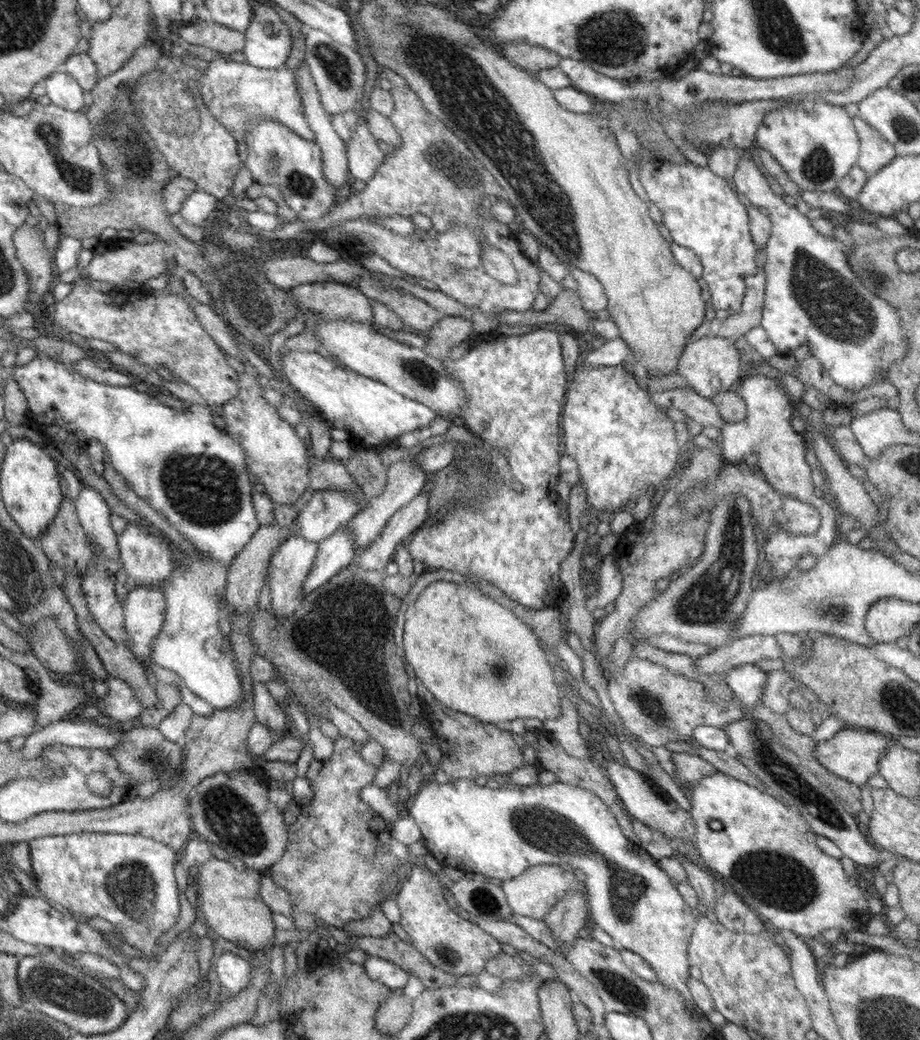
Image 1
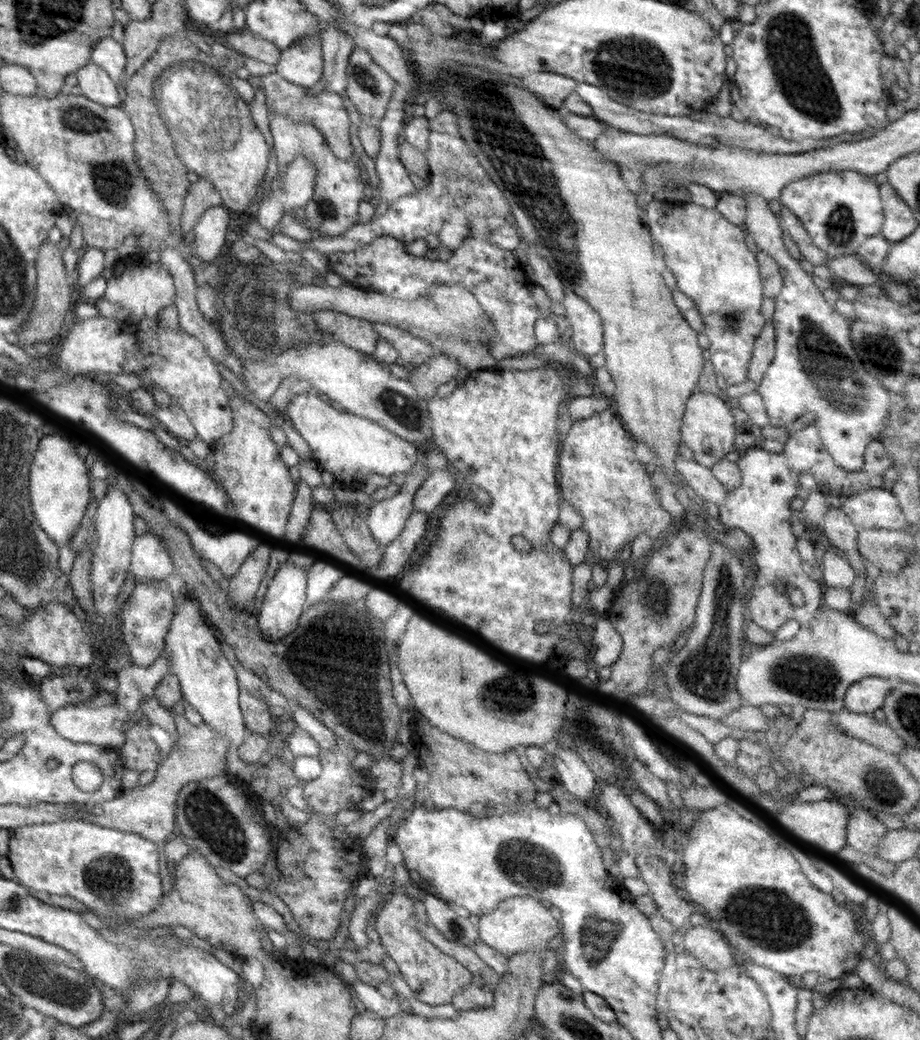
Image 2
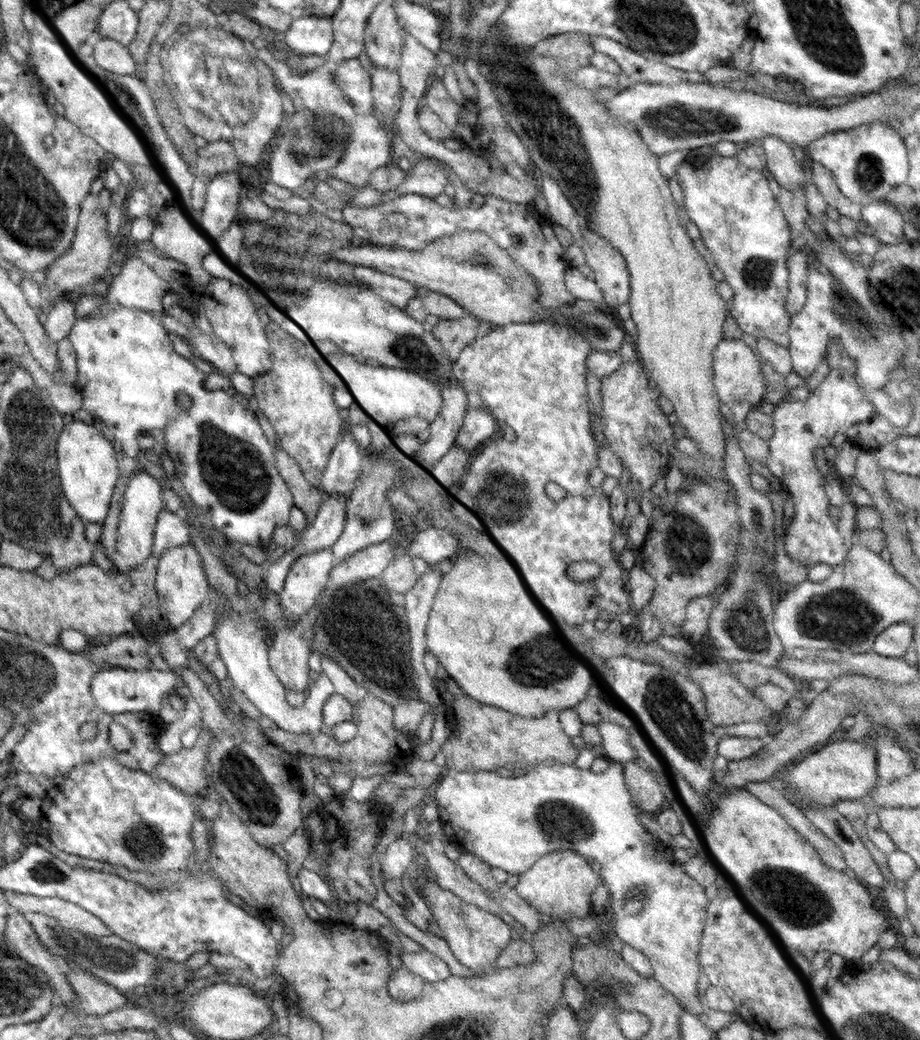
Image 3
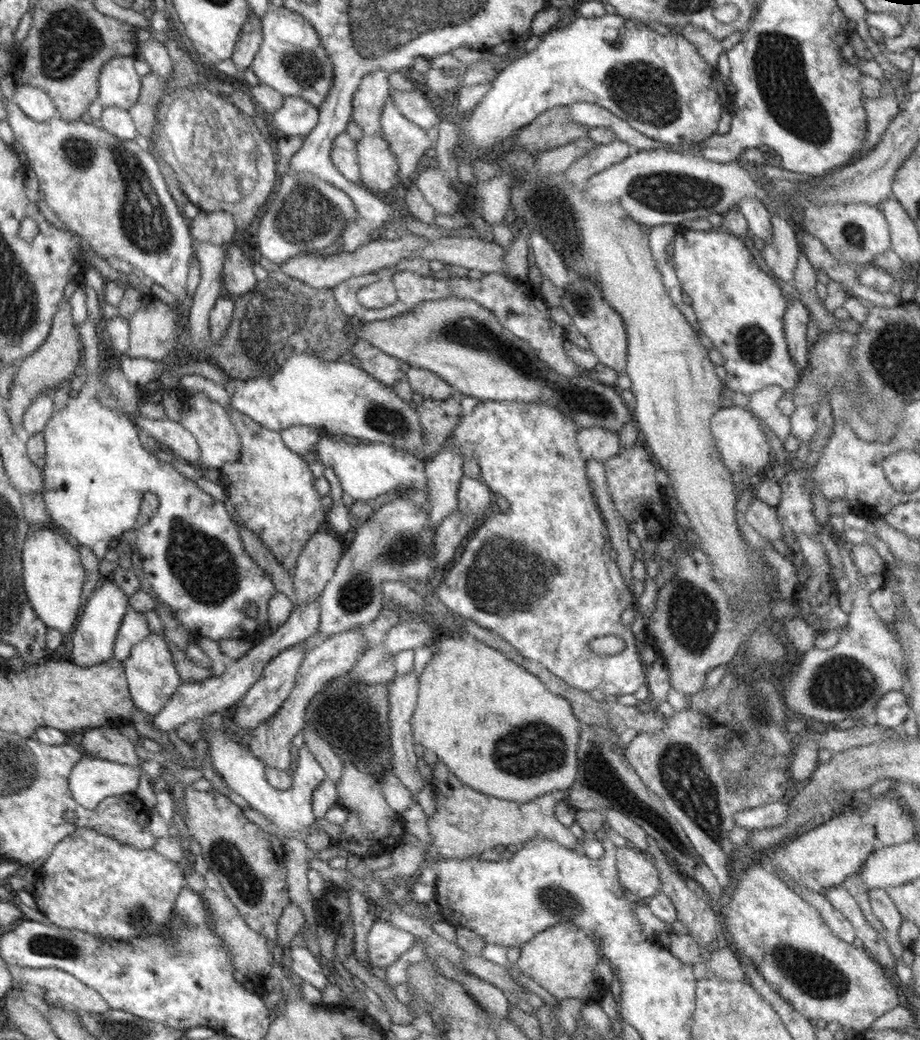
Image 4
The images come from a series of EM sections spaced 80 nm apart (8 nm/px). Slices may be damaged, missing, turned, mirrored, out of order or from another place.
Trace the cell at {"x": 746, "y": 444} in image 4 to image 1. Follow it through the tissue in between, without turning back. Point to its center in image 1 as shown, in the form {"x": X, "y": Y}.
{"x": 712, "y": 365}

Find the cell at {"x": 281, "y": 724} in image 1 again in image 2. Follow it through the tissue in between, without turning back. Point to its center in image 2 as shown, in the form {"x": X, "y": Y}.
{"x": 258, "y": 721}

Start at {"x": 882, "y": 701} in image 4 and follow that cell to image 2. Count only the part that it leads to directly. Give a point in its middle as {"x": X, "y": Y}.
{"x": 866, "y": 697}

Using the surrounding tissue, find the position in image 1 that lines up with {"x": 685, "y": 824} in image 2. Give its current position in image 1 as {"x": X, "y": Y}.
{"x": 690, "y": 791}

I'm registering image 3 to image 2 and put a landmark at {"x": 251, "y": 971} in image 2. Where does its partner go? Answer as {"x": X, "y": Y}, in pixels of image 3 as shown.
{"x": 288, "y": 934}

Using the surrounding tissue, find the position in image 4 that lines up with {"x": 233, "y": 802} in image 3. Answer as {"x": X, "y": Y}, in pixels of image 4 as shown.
{"x": 222, "y": 881}

